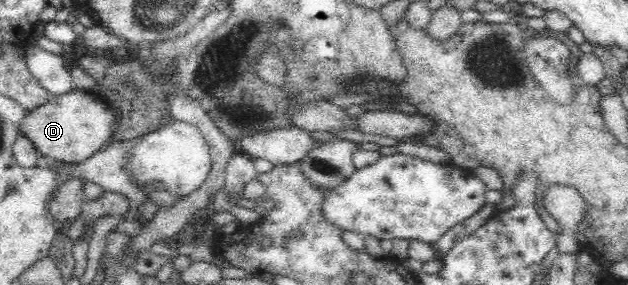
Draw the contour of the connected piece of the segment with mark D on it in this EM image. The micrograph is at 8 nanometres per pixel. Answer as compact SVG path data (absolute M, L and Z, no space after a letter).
M74 87L68 93L52 96L49 103L28 112L20 124L20 132L32 140L39 154L45 155L50 161L77 164L106 145L120 119L118 113L96 91Z

